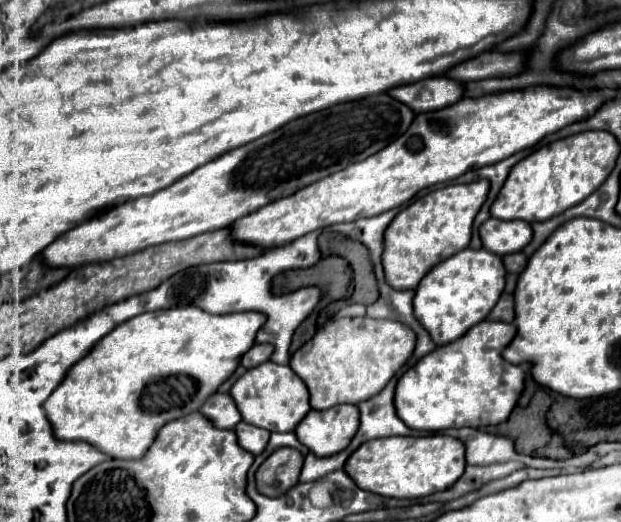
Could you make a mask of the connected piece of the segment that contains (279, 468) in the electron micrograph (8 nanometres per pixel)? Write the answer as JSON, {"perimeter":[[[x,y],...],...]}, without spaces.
{"perimeter":[[[282,447],[274,451],[256,471],[256,487],[266,497],[284,495],[298,483],[304,457],[300,451]]]}

